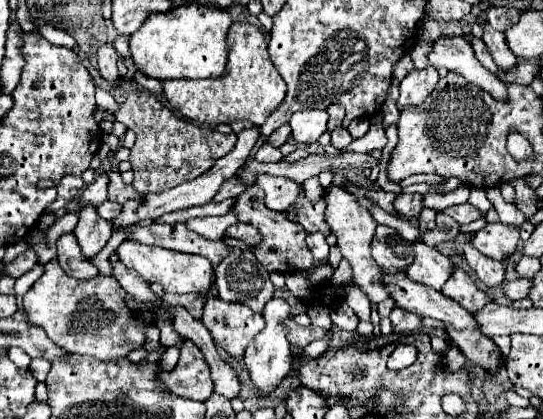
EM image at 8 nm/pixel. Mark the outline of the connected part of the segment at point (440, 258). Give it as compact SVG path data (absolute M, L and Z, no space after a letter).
M415 243L415 253L417 255L415 255L413 265L407 269L409 279L441 291L443 283L455 271L453 261L447 255L439 253L437 249L427 247L425 243Z

